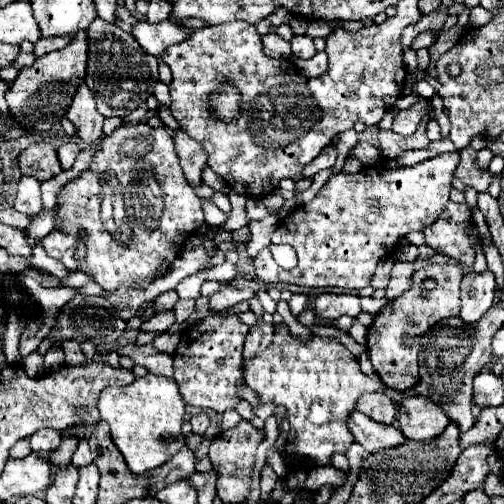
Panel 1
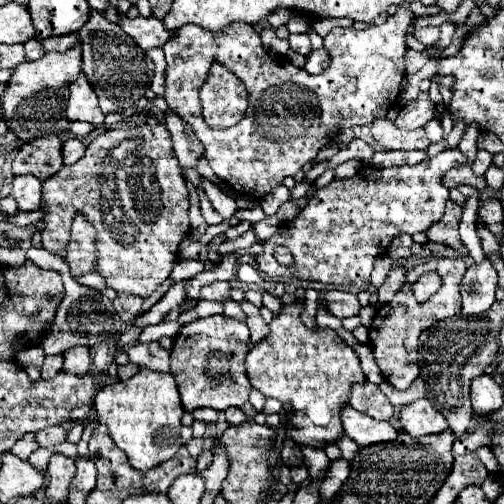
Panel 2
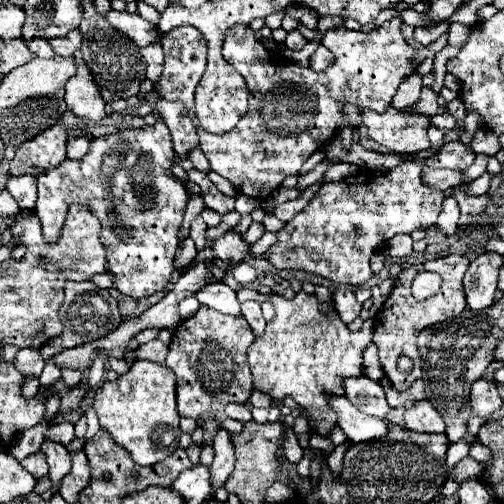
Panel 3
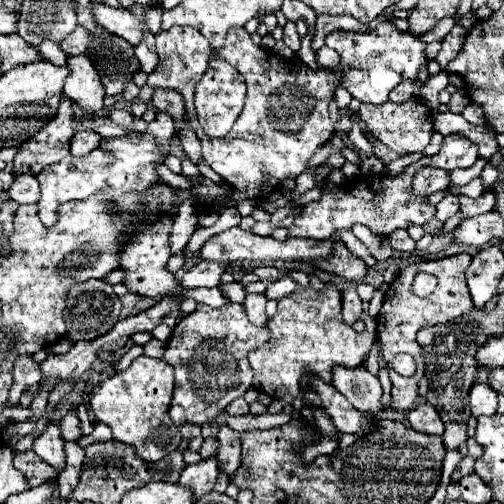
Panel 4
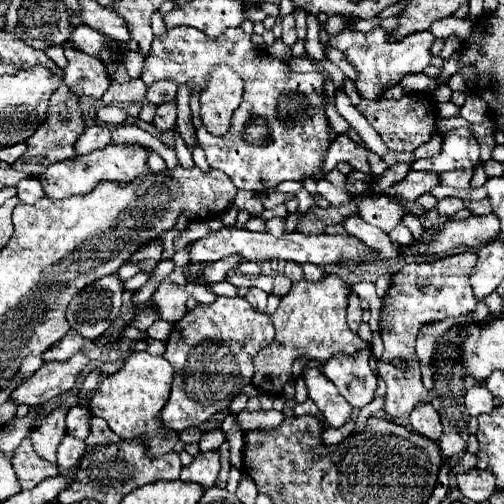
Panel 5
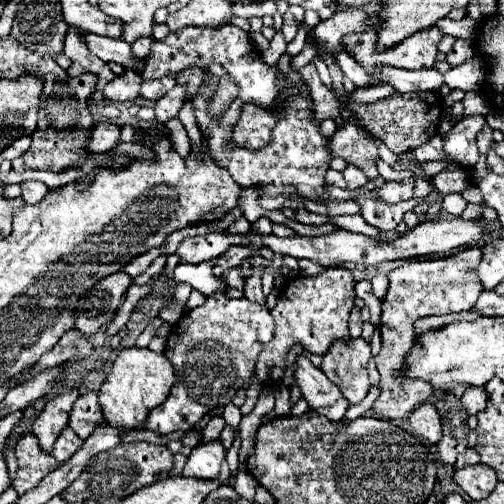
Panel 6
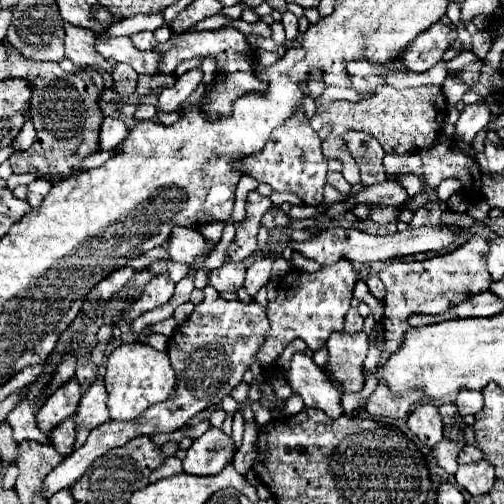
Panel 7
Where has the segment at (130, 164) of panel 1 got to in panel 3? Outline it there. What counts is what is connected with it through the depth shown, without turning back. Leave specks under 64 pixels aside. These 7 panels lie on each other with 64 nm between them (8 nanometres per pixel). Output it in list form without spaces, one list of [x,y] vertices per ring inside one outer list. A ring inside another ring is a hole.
[[[162,118],[154,126],[146,126],[144,132],[128,128],[94,138],[84,158],[64,160],[60,166],[38,176],[38,202],[34,212],[42,222],[44,240],[48,244],[56,242],[68,208],[72,204],[84,204],[100,220],[100,240],[108,248],[106,272],[112,274],[114,288],[136,300],[166,290],[180,244],[178,230],[182,228],[190,198],[184,184],[172,174],[174,162],[172,138]]]

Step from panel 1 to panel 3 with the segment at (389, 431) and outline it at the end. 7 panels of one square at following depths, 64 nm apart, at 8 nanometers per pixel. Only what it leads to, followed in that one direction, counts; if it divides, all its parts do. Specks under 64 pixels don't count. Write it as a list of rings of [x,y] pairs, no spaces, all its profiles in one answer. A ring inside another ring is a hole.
[[[332,396],[330,406],[336,410],[338,414],[338,426],[340,430],[354,442],[360,444],[362,440],[376,440],[388,434],[388,422],[368,416],[364,412],[360,412],[356,406],[350,404],[350,400],[346,396]]]

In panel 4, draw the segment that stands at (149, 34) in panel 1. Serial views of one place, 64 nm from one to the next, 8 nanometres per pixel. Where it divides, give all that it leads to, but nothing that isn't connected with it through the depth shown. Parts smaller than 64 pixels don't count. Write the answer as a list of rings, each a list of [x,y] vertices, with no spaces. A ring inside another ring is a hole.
[[[92,4],[92,14],[100,26],[128,40],[134,46],[144,40],[144,24],[140,24],[140,20],[136,20],[126,8],[110,8],[104,4]]]

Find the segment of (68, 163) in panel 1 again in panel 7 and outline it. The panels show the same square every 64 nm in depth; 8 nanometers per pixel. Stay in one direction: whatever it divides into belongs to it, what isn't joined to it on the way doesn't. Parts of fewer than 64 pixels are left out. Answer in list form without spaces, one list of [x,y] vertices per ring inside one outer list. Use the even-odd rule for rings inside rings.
[[[104,118],[100,126],[100,150],[116,148],[128,136],[128,126],[118,118]]]

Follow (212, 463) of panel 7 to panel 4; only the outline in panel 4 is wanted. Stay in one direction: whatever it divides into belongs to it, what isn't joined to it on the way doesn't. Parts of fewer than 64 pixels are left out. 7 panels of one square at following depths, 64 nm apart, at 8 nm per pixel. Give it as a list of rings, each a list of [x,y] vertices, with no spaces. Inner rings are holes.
[[[210,458],[210,460],[202,460],[202,462],[198,462],[198,464],[186,466],[184,472],[180,474],[178,484],[190,488],[190,490],[192,490],[192,498],[194,498],[194,502],[196,502],[196,500],[200,500],[202,496],[206,496],[208,492],[212,492],[214,484],[216,484],[216,478],[218,478],[216,460]]]

